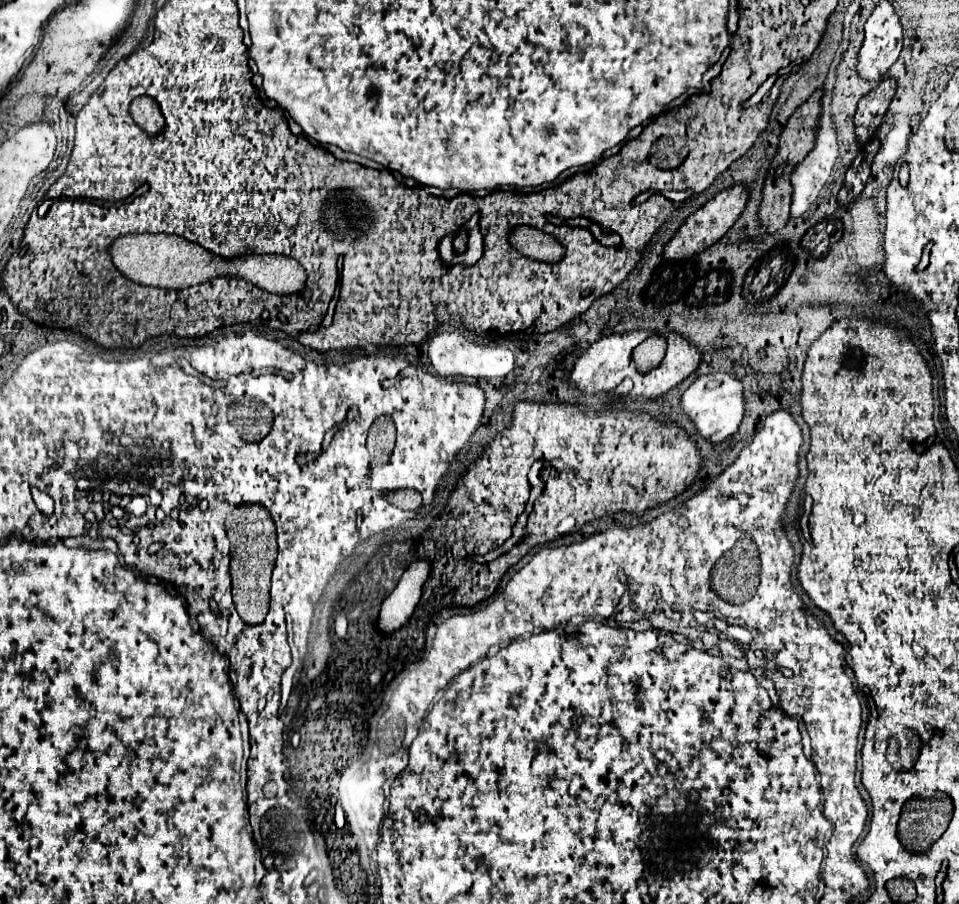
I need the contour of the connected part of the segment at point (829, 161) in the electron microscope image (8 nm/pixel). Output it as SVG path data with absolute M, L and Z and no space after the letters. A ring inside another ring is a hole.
M835 55L833 64L831 64L831 70L829 70L829 76L823 84L825 88L825 96L823 96L823 114L821 114L821 124L819 124L819 130L817 130L817 142L815 142L815 148L813 152L809 152L809 156L797 164L797 168L793 170L793 176L791 176L791 184L793 184L793 202L791 202L791 218L795 216L801 216L803 212L809 210L809 206L817 200L817 194L819 190L825 186L825 182L829 180L829 174L833 170L833 164L839 156L839 142L837 142L837 132L835 132L835 124L833 124L833 118L831 118L831 94L833 94L833 88L835 88L835 78L837 78L837 68L841 63L843 55Z

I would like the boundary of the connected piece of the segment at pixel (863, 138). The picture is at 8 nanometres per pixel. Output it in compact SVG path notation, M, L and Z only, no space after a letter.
M883 78L875 90L867 92L859 100L859 108L855 114L855 134L861 144L867 144L875 136L895 94L895 88L897 88L895 78Z

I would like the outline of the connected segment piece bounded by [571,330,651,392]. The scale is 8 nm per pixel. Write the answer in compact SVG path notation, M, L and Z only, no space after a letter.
M635 330L635 332L625 332L625 334L603 336L601 340L591 344L589 350L577 360L575 370L571 374L571 384L583 392L615 390L623 382L623 378L631 374L631 364L633 364L631 354L633 354L635 346L639 346L649 334L651 334L651 330Z

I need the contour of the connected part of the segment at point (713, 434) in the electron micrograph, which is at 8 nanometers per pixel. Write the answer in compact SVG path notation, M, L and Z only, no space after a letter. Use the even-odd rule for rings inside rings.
M715 372L707 376L699 376L683 394L681 406L685 408L687 416L695 422L697 430L703 438L711 444L723 442L725 438L733 436L745 416L745 394L743 384L739 378L733 378L729 372Z

